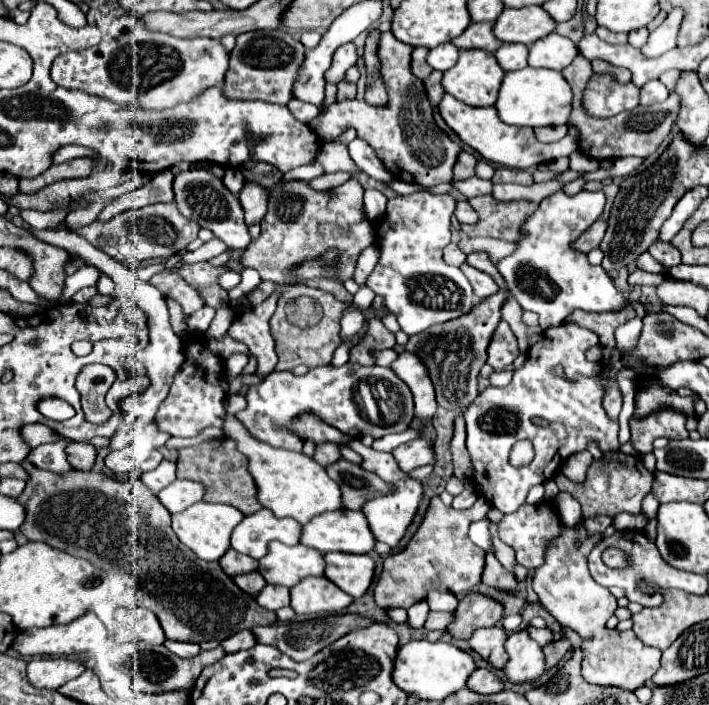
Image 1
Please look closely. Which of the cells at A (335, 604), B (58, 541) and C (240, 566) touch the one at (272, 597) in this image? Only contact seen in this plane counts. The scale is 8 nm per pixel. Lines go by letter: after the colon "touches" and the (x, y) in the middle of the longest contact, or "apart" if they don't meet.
A: touches (289, 597)
B: touches (262, 606)
C: apart

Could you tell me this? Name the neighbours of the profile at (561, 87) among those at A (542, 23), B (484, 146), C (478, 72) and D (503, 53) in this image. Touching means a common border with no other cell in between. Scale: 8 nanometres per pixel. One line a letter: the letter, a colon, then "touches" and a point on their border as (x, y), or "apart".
A: apart
B: touches (509, 123)
C: touches (498, 89)
D: touches (516, 69)

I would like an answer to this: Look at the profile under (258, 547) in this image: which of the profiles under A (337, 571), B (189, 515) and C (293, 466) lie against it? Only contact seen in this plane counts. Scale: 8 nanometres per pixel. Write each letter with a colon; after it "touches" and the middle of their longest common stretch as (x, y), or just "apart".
A: apart
B: touches (232, 531)
C: touches (281, 517)

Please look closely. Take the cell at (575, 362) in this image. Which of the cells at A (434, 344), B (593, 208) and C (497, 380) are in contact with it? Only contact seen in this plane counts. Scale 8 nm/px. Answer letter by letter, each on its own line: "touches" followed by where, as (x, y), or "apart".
A: touches (469, 403)
B: touches (554, 325)
C: touches (505, 385)

